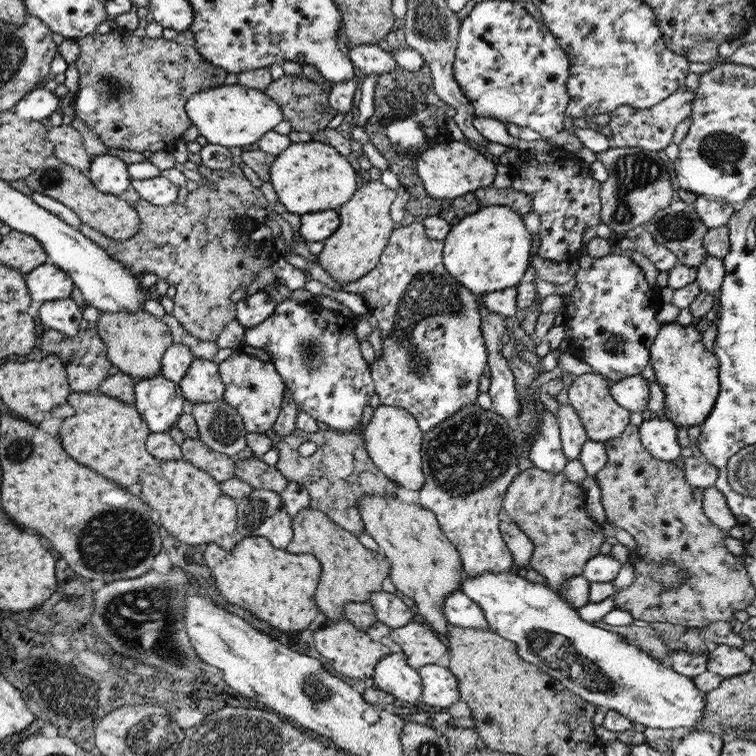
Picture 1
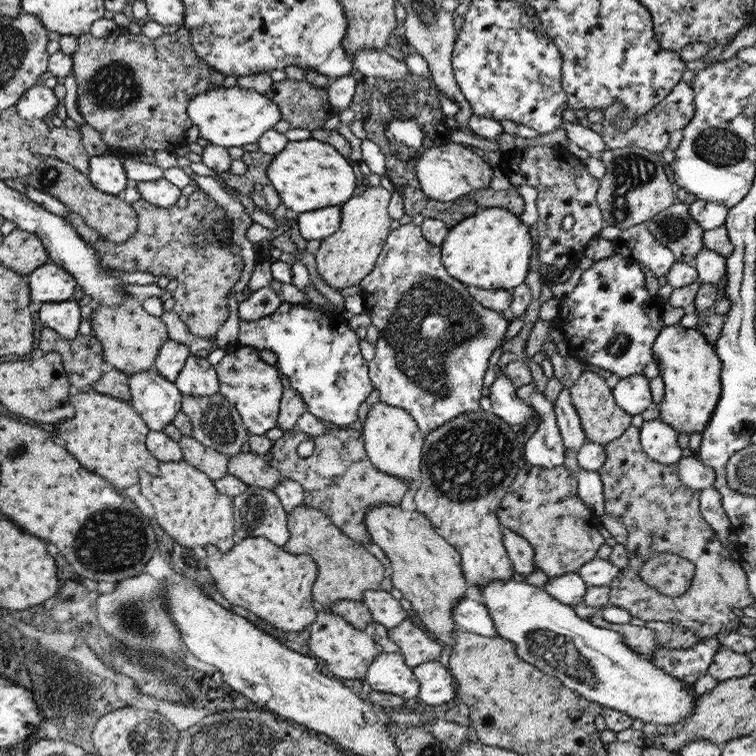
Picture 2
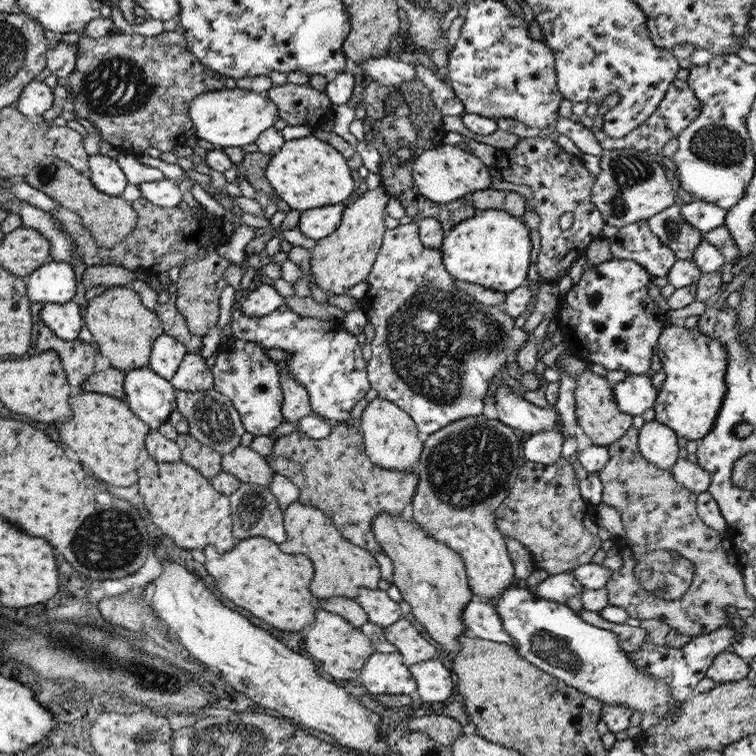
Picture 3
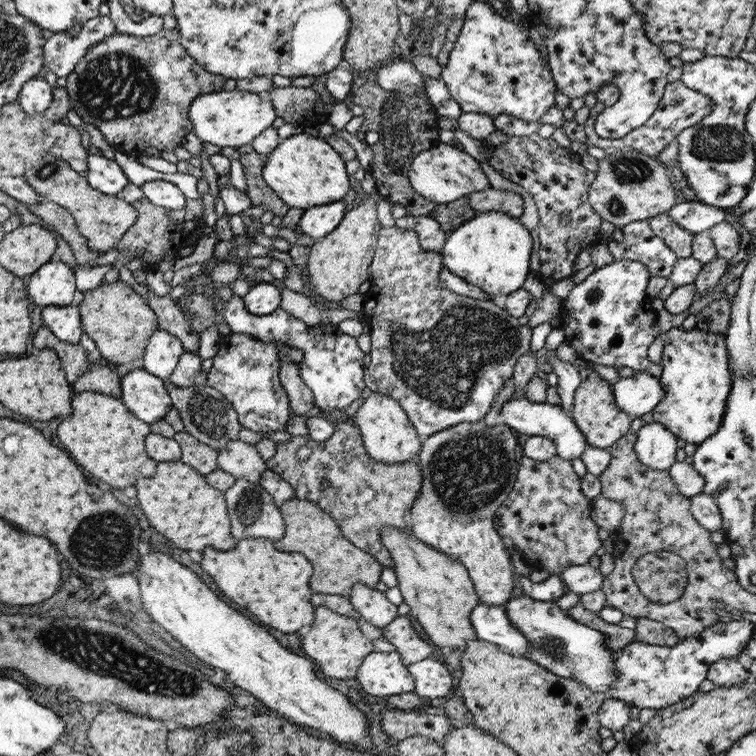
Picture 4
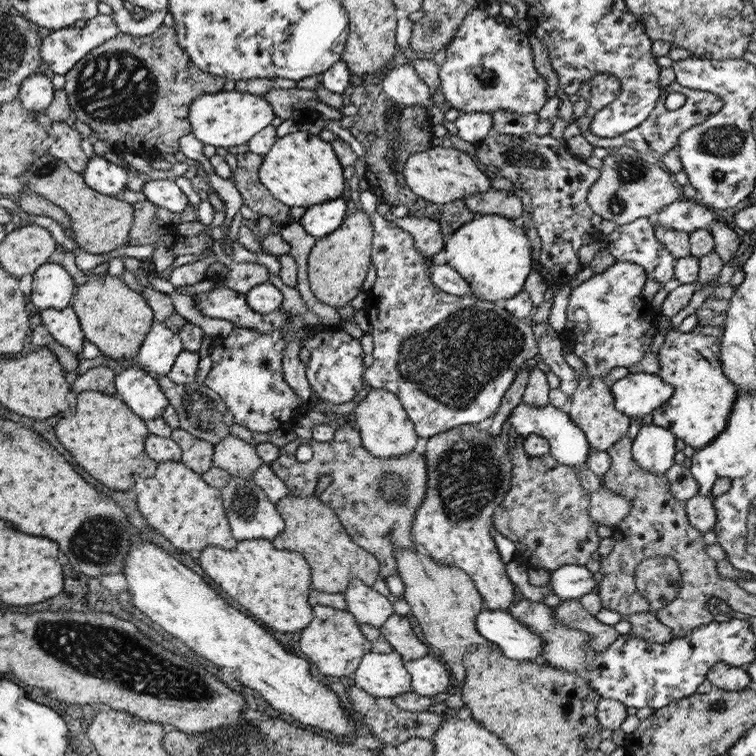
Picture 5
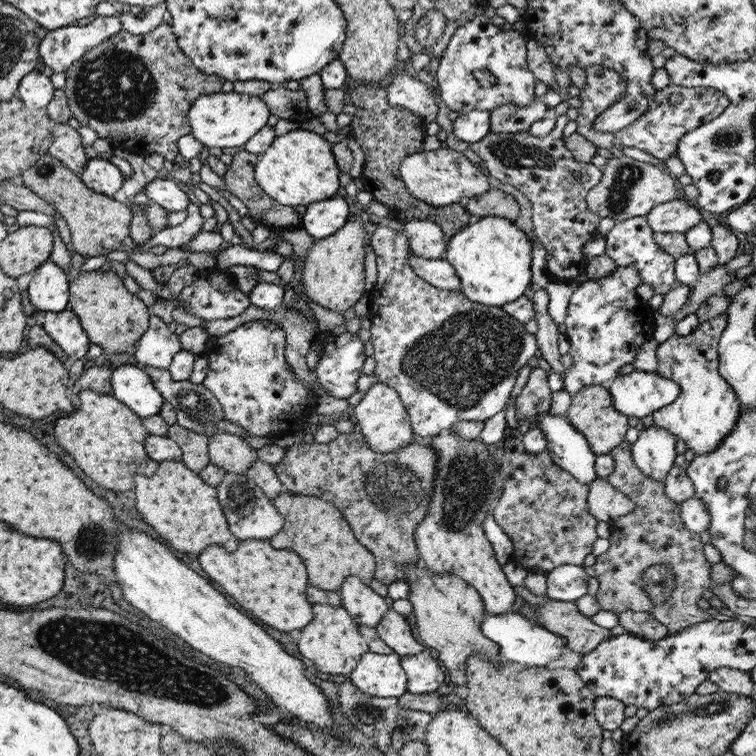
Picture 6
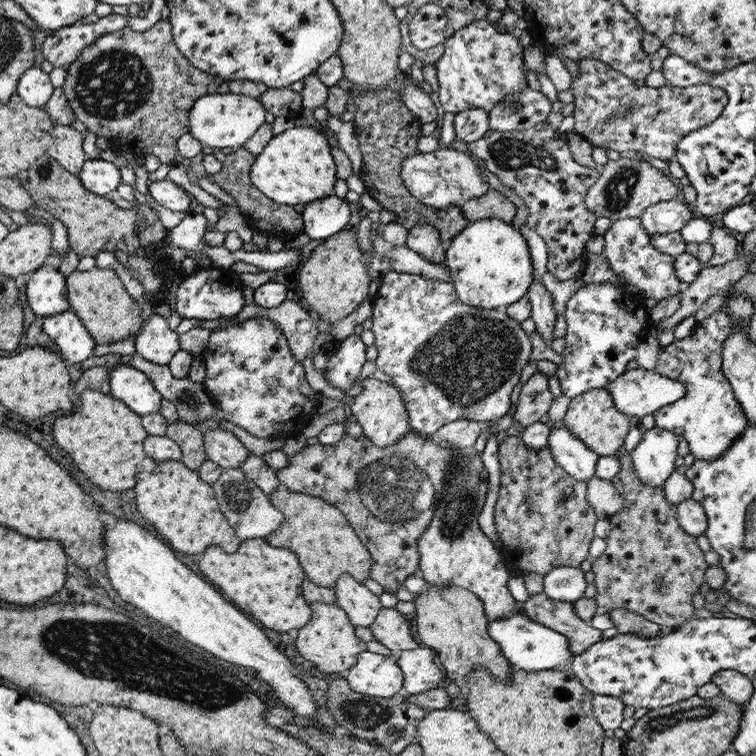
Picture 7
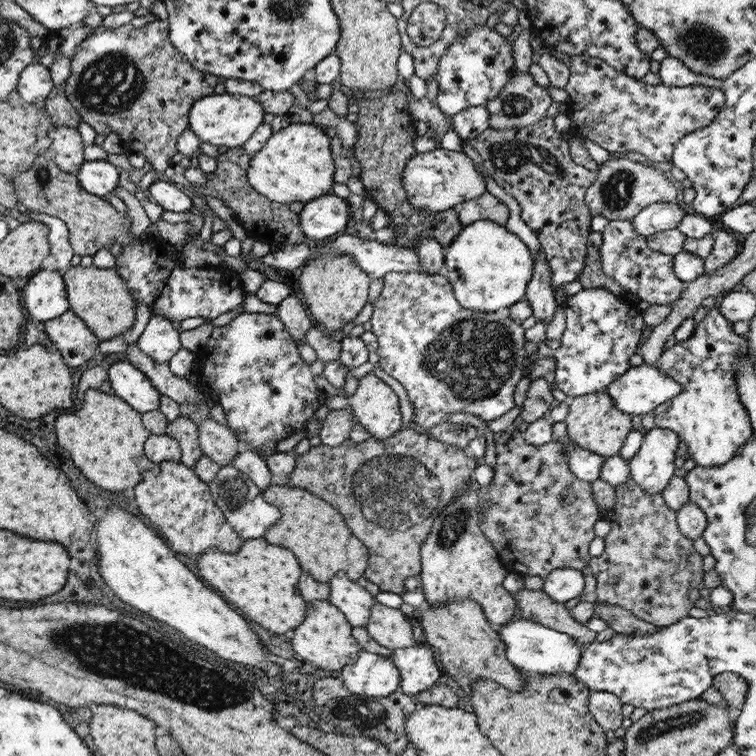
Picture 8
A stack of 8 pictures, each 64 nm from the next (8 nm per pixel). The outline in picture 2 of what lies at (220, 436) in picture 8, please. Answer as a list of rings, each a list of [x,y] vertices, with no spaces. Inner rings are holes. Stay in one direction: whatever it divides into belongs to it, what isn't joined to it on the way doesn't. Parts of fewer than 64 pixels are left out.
[[[236,452],[228,457],[227,472],[244,482],[247,486],[255,486],[273,491],[282,476],[262,455]]]

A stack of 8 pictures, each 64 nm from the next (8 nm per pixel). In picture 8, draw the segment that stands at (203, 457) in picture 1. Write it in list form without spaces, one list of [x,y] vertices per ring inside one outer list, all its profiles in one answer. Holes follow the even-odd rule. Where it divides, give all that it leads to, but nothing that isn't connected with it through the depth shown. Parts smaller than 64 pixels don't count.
[[[179,416],[167,423],[164,434],[178,442],[180,448],[180,463],[192,468],[192,464],[202,455],[198,445],[198,430],[193,421]]]

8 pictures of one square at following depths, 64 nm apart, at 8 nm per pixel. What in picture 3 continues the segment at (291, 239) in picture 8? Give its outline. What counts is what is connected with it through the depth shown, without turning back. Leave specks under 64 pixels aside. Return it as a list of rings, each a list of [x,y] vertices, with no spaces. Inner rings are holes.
[[[249,152],[245,153],[243,156],[243,160],[240,163],[241,167],[243,167],[243,175],[246,181],[248,182],[249,185],[251,185],[254,190],[256,191],[257,198],[261,200],[261,202],[265,202],[265,200],[268,200],[268,193],[273,192],[273,196],[277,198],[277,210],[280,210],[282,212],[288,212],[290,208],[285,204],[281,199],[274,194],[274,191],[270,187],[270,184],[265,180],[265,167],[267,167],[267,164],[269,163],[269,158],[270,156],[267,154],[263,154],[261,152]]]

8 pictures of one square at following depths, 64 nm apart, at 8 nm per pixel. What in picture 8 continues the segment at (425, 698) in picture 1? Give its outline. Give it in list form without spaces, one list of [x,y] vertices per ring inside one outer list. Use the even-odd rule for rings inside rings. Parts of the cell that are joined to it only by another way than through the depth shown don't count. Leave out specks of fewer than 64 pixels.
[[[424,645],[396,648],[391,655],[399,671],[399,690],[406,695],[419,694],[436,684],[439,670],[433,652]]]

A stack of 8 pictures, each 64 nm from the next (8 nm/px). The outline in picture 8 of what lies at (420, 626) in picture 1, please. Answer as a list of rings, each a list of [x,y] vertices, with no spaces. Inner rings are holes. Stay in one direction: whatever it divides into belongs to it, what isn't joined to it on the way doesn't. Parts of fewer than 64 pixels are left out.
[[[376,601],[371,605],[370,619],[364,628],[371,639],[391,651],[415,645],[407,616],[399,609],[385,607]]]

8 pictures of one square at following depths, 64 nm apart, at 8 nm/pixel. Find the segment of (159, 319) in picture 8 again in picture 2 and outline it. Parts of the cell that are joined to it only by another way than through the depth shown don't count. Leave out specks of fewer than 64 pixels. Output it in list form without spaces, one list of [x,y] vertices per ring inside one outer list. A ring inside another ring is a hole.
[[[167,339],[160,347],[153,363],[153,370],[172,383],[183,369],[190,352],[184,344]]]

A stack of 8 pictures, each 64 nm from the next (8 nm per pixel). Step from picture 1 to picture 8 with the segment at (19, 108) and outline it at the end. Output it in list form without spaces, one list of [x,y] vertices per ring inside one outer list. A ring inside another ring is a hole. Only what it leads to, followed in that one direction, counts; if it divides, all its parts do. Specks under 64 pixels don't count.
[[[38,62],[23,68],[14,90],[25,103],[41,105],[53,86],[48,69]]]

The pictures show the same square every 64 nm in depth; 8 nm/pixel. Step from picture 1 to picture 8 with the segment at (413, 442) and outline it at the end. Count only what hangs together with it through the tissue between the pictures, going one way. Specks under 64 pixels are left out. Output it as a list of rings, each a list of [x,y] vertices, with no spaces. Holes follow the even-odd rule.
[[[372,372],[358,378],[358,386],[347,397],[347,409],[371,438],[386,440],[400,430],[401,414],[391,387]]]

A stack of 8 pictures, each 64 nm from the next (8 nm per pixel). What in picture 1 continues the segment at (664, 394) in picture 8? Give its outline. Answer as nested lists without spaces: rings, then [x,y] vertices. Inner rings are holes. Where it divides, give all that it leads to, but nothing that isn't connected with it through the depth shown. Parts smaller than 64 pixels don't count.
[[[641,375],[628,376],[615,381],[609,389],[613,400],[631,412],[643,412],[649,398],[649,384]]]

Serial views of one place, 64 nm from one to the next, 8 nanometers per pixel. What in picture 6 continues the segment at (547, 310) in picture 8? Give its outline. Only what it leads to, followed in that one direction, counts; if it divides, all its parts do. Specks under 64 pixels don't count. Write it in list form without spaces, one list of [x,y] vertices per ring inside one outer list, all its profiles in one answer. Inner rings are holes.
[[[534,287],[528,293],[532,307],[534,308],[535,322],[537,324],[537,332],[534,334],[536,347],[541,352],[541,357],[551,371],[560,376],[565,375],[565,366],[561,366],[559,362],[559,346],[557,345],[558,328],[547,314],[548,294],[546,290]]]

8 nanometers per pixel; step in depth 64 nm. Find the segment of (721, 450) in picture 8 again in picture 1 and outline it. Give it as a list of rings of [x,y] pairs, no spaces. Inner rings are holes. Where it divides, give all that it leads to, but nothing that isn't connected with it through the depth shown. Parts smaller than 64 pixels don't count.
[[[673,322],[660,325],[649,347],[648,361],[655,373],[655,382],[664,394],[665,417],[677,428],[699,426],[711,412],[719,392],[718,362],[714,354],[701,344],[701,337],[691,324],[681,326]]]

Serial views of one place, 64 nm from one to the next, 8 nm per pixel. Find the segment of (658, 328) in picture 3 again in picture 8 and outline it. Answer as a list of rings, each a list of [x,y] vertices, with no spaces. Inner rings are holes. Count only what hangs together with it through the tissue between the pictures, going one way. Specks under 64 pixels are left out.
[[[604,288],[578,290],[573,296],[568,296],[563,310],[566,327],[559,337],[559,347],[552,353],[556,372],[553,376],[554,384],[567,398],[604,391],[612,380],[630,368],[629,356],[635,353],[637,342],[645,328],[640,312],[634,302],[625,302],[621,296]]]

